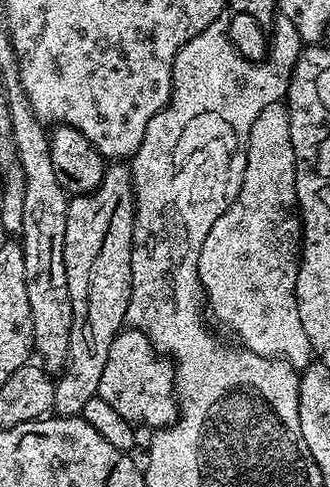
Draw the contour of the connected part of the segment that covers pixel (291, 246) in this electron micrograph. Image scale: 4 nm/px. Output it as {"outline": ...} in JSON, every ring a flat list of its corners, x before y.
{"outline":[[273,102,256,116,250,139,246,145,244,180,236,200,232,200,225,212,212,224,212,232,204,236,204,248,200,248,198,275,202,285,205,305,227,326,234,330,239,343,245,349,265,358,281,358,289,366,301,372,310,365,312,351,308,332,300,324,300,312,296,300,298,264,302,256,302,219,298,212,296,196,296,156,290,135,290,111,282,102]]}

